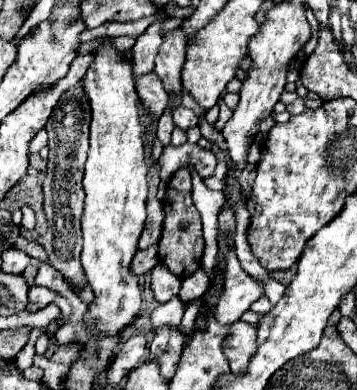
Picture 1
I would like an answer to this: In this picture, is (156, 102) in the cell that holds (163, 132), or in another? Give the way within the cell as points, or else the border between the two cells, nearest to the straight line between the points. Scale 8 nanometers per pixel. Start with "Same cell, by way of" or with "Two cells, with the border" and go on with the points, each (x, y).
Two cells, with the border (155, 121), (165, 112), (167, 105), (170, 105)

